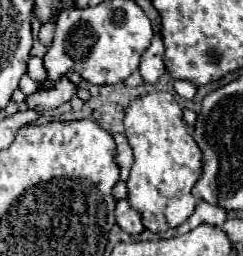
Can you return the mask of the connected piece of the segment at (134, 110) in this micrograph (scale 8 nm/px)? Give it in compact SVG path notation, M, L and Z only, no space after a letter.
M150 92L130 102L124 116L124 136L134 152L128 178L128 202L142 216L144 228L166 232L186 222L198 200L192 196L194 184L202 174L202 150L192 138L192 128L184 122L182 106L168 92Z

